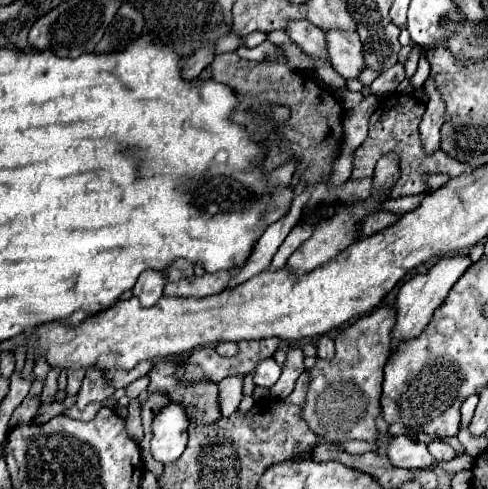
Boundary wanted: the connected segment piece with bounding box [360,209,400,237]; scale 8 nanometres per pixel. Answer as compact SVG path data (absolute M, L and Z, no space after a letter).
M378 211L378 213L374 213L374 215L368 215L366 217L366 221L362 223L362 235L372 235L372 233L376 233L376 231L382 231L382 229L386 229L386 227L390 227L390 225L394 225L396 221L400 219L400 215L398 213L392 213L392 211Z

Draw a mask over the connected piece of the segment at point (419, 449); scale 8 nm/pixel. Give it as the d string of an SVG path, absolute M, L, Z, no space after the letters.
M398 435L390 439L388 459L392 465L402 467L402 469L416 469L416 467L422 469L434 463L432 455L428 453L426 443L410 435Z

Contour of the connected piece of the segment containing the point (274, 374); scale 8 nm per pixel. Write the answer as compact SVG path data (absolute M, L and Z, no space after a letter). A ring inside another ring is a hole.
M268 357L268 359L260 361L260 363L256 363L256 367L254 367L254 383L260 385L260 387L270 389L278 381L280 371L282 371L280 365L272 357Z

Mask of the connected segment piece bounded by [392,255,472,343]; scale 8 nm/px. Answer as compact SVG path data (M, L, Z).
M458 255L458 257L442 257L426 275L416 275L410 281L406 281L394 301L394 311L396 311L396 323L392 327L392 341L394 343L404 343L408 339L418 337L424 327L430 323L432 313L436 307L440 307L444 303L444 299L448 297L448 291L452 289L452 285L464 275L464 271L470 267L470 257L466 255Z

